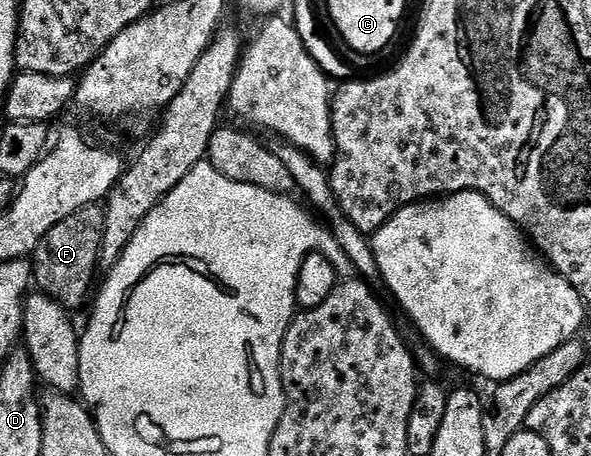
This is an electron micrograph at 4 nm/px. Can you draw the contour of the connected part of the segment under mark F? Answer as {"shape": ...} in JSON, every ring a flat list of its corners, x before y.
{"shape":[[89,205,68,215,68,219,56,223,56,227,52,227,52,231,48,231,44,239,40,239,32,255,33,284,68,311,75,311,86,300,91,300,92,290,95,288,94,272,99,272,100,269,98,256,102,250,105,218,105,212,98,205]]}

